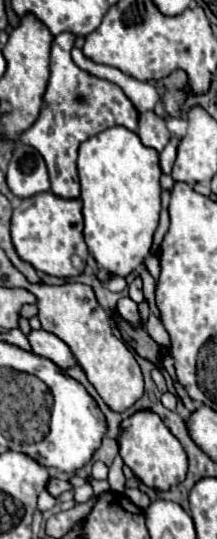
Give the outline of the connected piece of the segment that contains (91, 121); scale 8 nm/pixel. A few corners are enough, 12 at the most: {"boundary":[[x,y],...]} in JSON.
{"boundary":[[60,33],[46,107],[20,135],[48,165],[52,193],[80,197],[82,141],[138,111],[110,81],[70,57]]}

